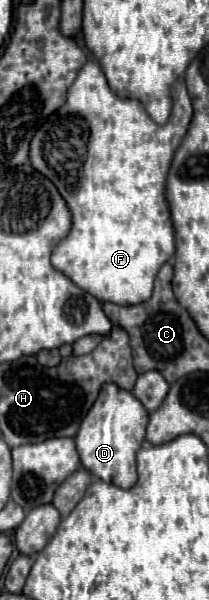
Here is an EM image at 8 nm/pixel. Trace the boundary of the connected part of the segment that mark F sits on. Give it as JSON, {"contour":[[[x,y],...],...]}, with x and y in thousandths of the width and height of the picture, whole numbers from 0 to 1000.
{"contour":[[[426,102],[388,112],[359,138],[330,145],[321,152],[321,168],[292,182],[273,182],[254,192],[234,192],[234,198],[167,218],[158,232],[148,232],[148,245],[139,245],[139,265],[148,265],[148,275],[206,288],[292,322],[292,328],[311,332],[340,358],[349,358],[349,368],[340,368],[340,385],[330,392],[282,402],[282,408],[263,412],[254,425],[244,425],[244,442],[292,452],[301,458],[321,458],[368,478],[407,482],[416,488],[435,488],[464,502],[483,505],[550,505],[550,508],[665,508],[684,502],[703,502],[722,495],[722,485],[732,485],[732,465],[751,458],[751,452],[770,448],[780,438],[809,435],[809,428],[828,428],[837,422],[837,398],[828,398],[828,375],[818,375],[818,362],[809,362],[809,348],[799,348],[799,338],[789,338],[789,295],[799,295],[799,285],[809,285],[809,275],[818,275],[818,265],[828,265],[828,255],[837,248],[856,245],[895,212],[904,212],[904,202],[923,195],[923,178],[914,178],[914,165],[895,158],[895,148],[885,148],[885,135],[876,128],[856,128],[837,138],[828,138],[828,188],[799,202],[799,208],[751,208],[713,192],[703,185],[675,178],[665,168],[646,165],[579,165],[560,162],[522,142],[512,142],[512,132],[474,112],[464,102]]]}

